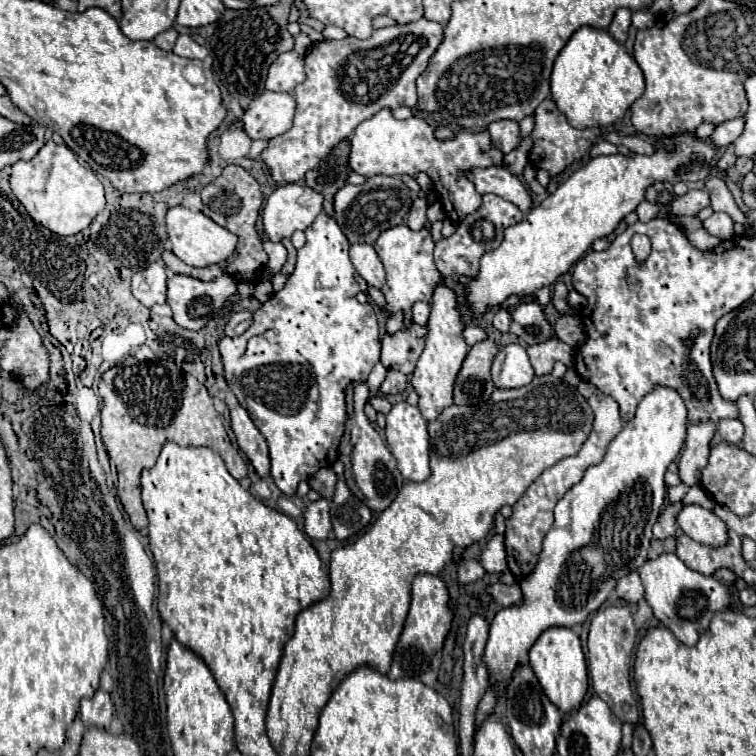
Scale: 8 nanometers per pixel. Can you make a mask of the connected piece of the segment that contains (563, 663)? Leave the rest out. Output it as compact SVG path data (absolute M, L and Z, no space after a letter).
M551 627L551 629L543 631L529 651L529 665L535 671L535 675L543 687L543 691L547 693L549 701L561 713L567 713L567 711L581 707L585 693L587 693L587 687L589 687L587 663L585 663L585 655L581 649L581 641L571 629Z

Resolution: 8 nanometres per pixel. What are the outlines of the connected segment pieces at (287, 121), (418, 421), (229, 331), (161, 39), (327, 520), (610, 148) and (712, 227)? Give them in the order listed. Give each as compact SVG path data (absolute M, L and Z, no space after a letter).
M265 91L251 101L235 127L243 129L249 139L273 139L291 129L295 99L289 93Z
M405 401L395 403L391 411L387 413L387 425L385 425L385 437L387 447L391 449L393 457L397 459L397 467L401 475L409 481L425 481L431 475L429 469L429 435L427 435L427 423L423 421L419 407L413 407Z
M237 311L231 315L227 327L225 327L225 335L227 337L237 337L241 333L245 333L251 325L251 311Z
M167 29L167 31L163 31L163 33L159 33L155 39L153 39L153 43L157 45L157 47L161 47L161 49L165 49L165 51L171 51L173 49L173 45L175 45L175 39L177 39L177 31L175 29Z
M319 499L307 505L305 511L305 533L311 539L327 539L331 535L331 517L329 517L329 501Z
M599 141L593 145L591 149L591 157L599 157L599 155L613 155L617 153L617 145L609 143L609 141Z
M713 213L709 219L705 219L703 221L703 225L705 225L705 229L711 233L711 235L715 235L715 237L719 237L719 239L731 239L735 233L733 233L733 219L727 215L727 213Z

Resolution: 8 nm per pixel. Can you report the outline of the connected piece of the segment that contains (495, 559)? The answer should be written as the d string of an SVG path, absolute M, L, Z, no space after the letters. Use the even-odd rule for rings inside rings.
M495 533L491 541L487 543L485 551L481 553L481 563L487 573L503 573L507 571L507 559L505 559L505 547L503 547L503 537Z

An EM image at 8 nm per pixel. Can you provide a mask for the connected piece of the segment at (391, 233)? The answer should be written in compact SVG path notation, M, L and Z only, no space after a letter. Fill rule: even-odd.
M405 223L391 227L379 235L375 241L375 251L387 271L387 289L381 289L387 299L387 313L405 311L405 325L411 323L411 307L415 301L431 301L433 289L443 281L443 275L437 271L433 261L433 239L431 229L423 227L421 231L411 231Z

